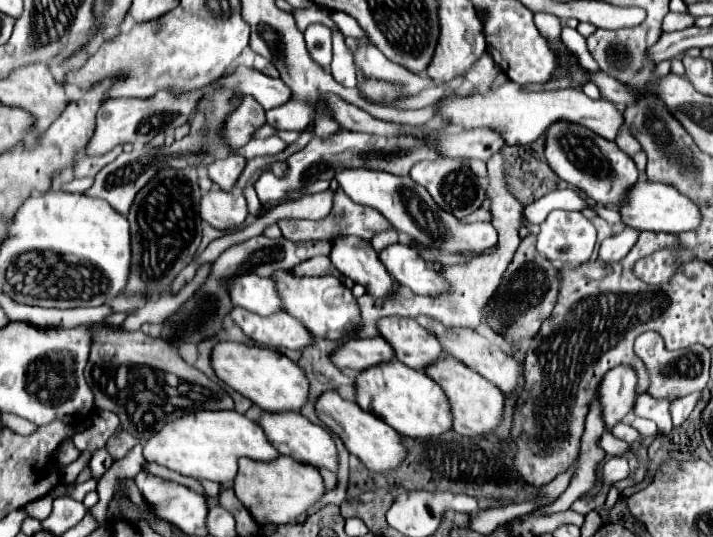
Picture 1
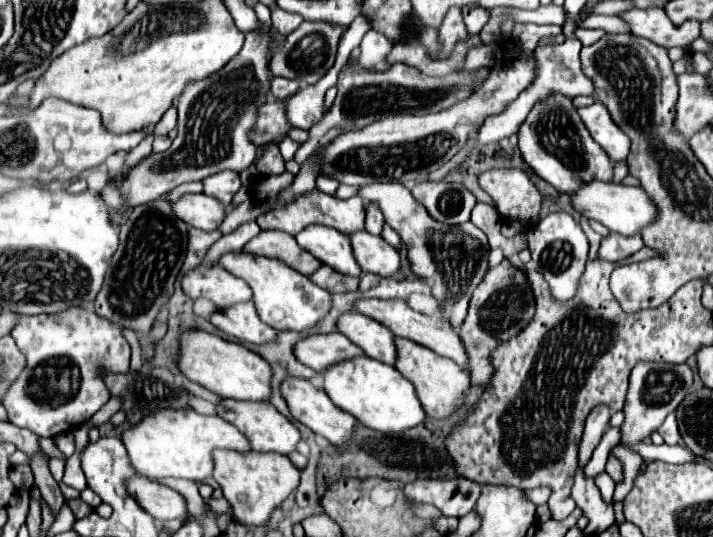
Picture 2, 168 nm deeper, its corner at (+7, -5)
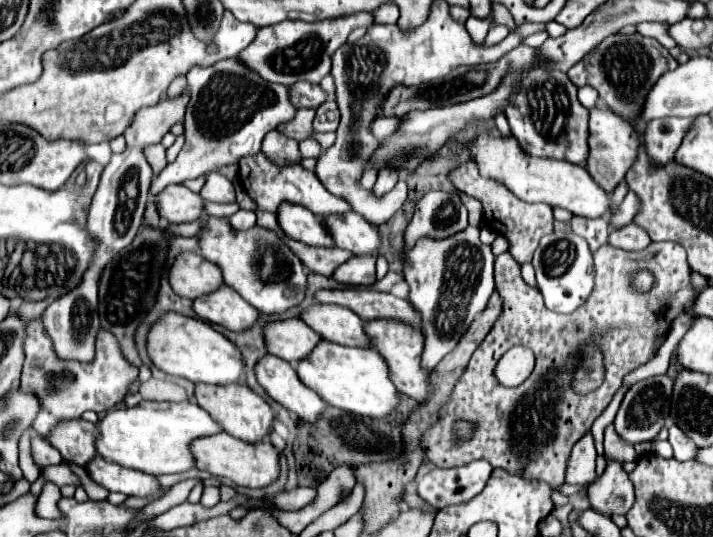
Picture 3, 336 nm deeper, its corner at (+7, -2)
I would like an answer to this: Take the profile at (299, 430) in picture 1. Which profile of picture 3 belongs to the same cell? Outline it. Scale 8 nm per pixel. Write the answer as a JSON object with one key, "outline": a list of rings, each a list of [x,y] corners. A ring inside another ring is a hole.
{"outline":[[[198,383],[194,397],[196,397],[196,403],[204,411],[208,411],[226,429],[228,435],[234,435],[236,439],[242,439],[246,443],[258,443],[258,441],[266,439],[272,433],[272,427],[274,427],[274,421],[276,421],[276,413],[272,411],[272,407],[260,395],[256,395],[246,385],[216,387],[216,385]]]}

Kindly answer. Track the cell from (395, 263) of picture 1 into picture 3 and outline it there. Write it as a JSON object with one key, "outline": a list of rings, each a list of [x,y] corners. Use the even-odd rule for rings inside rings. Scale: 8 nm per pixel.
{"outline":[[[332,215],[332,219],[324,219],[328,231],[336,239],[336,247],[350,251],[352,255],[380,255],[382,239],[376,225],[368,223],[362,215]]]}

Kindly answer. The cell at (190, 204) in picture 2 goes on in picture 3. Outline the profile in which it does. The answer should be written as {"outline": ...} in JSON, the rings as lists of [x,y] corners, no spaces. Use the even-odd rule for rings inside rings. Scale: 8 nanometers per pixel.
{"outline":[[[184,185],[166,187],[156,195],[158,213],[166,223],[196,221],[204,213],[204,199]]]}

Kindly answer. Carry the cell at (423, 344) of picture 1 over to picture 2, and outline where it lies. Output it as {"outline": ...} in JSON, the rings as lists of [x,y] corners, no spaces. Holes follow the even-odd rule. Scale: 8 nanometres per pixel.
{"outline":[[[348,312],[338,318],[336,330],[350,338],[352,344],[360,346],[366,356],[386,364],[394,364],[396,360],[394,334],[380,322],[366,318],[360,312]]]}

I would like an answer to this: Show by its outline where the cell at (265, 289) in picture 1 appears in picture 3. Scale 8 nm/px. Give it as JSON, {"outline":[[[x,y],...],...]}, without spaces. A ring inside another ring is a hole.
{"outline":[[[182,253],[170,269],[170,285],[176,295],[194,301],[196,297],[214,293],[224,285],[220,267],[206,261],[198,253]]]}

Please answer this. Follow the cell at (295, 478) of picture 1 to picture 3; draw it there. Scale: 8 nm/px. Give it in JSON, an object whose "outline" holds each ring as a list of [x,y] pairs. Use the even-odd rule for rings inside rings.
{"outline":[[[220,433],[208,439],[196,439],[196,443],[192,443],[192,453],[196,455],[198,469],[204,469],[214,477],[224,477],[236,487],[262,489],[274,483],[280,475],[280,455],[268,439],[264,439],[264,443],[244,443],[228,433]]]}

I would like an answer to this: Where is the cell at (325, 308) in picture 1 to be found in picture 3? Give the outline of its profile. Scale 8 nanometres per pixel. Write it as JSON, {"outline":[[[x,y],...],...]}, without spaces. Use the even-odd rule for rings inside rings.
{"outline":[[[202,215],[206,227],[200,233],[200,255],[222,269],[224,283],[238,291],[252,307],[264,315],[282,315],[306,297],[306,271],[296,255],[280,243],[272,231],[252,227],[248,231],[234,231],[228,219]]]}

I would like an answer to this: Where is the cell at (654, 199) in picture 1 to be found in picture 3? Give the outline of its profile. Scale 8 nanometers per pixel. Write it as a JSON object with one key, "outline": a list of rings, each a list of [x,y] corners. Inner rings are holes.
{"outline":[[[490,131],[480,135],[472,143],[472,157],[480,167],[484,177],[498,179],[500,183],[514,191],[516,197],[528,203],[548,203],[552,207],[568,209],[572,215],[580,217],[606,217],[612,213],[612,197],[606,193],[586,171],[586,167],[572,165],[568,161],[552,161],[552,159],[536,159],[526,155],[514,137],[504,139],[498,131]]]}

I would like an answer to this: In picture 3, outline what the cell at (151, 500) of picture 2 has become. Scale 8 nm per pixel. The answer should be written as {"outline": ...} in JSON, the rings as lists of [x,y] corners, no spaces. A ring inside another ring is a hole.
{"outline":[[[96,459],[96,463],[92,463],[90,477],[108,491],[118,491],[128,497],[152,497],[162,491],[162,485],[154,475],[120,467],[118,463],[108,463],[104,459]]]}

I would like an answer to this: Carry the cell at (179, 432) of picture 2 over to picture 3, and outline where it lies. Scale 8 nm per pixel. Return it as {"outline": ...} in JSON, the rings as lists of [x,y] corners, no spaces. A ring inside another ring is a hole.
{"outline":[[[140,401],[132,409],[110,411],[100,423],[100,455],[106,461],[138,469],[150,475],[182,473],[194,467],[194,455],[190,445],[194,439],[222,433],[222,425],[216,423],[196,403],[180,401]]]}

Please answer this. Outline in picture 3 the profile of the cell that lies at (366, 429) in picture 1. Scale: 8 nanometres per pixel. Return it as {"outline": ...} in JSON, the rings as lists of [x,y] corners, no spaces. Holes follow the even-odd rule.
{"outline":[[[268,355],[268,359],[262,359],[256,365],[256,377],[276,403],[308,423],[316,423],[328,407],[328,403],[316,395],[316,391],[298,379],[296,369],[292,369],[292,365],[280,357]]]}

